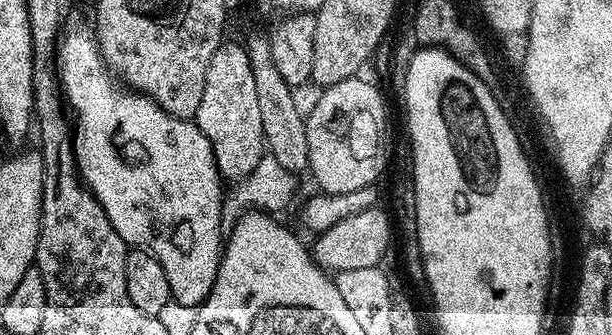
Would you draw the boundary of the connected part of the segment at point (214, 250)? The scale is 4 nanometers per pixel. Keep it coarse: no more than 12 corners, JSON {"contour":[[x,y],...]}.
{"contour":[[69,28],[57,75],[79,178],[172,301],[213,290],[213,146]]}

